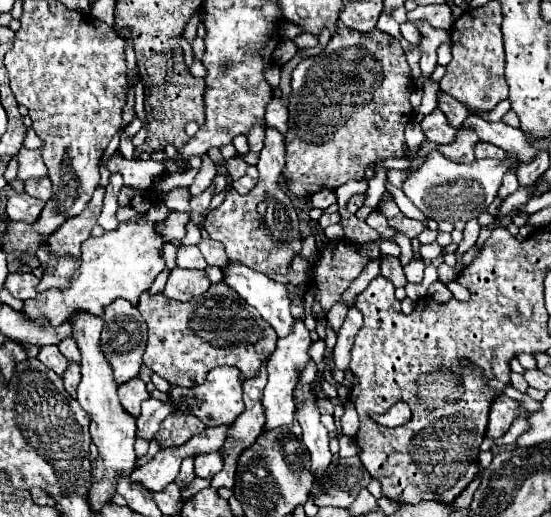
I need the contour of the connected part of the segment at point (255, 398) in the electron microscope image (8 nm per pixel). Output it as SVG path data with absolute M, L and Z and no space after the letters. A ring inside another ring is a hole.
M261 366L261 372L257 380L245 380L243 382L243 402L245 402L245 412L237 416L233 426L227 432L225 446L223 446L223 460L225 466L223 470L213 476L211 486L215 488L233 488L235 484L235 470L237 470L237 460L241 452L249 450L257 436L263 432L265 424L265 414L261 412L261 392L265 388L265 366Z

